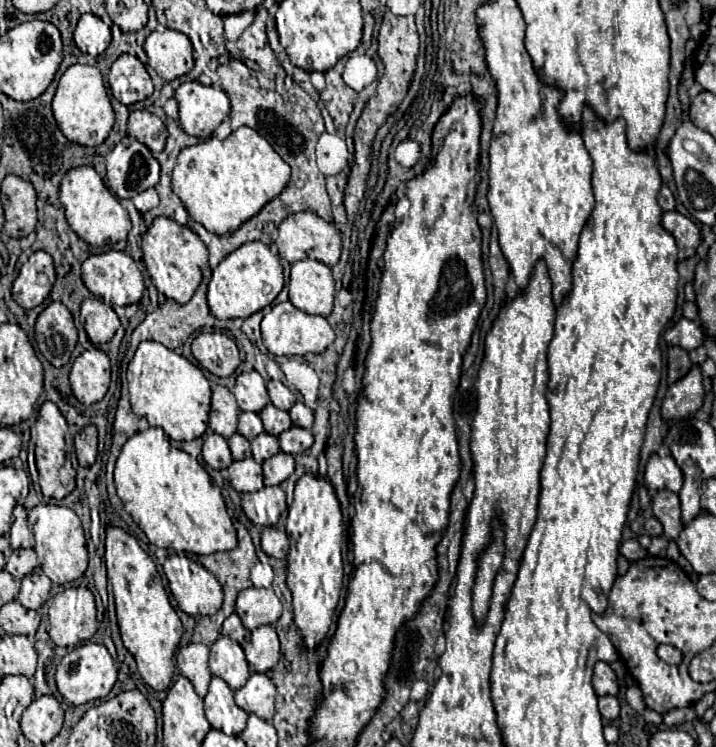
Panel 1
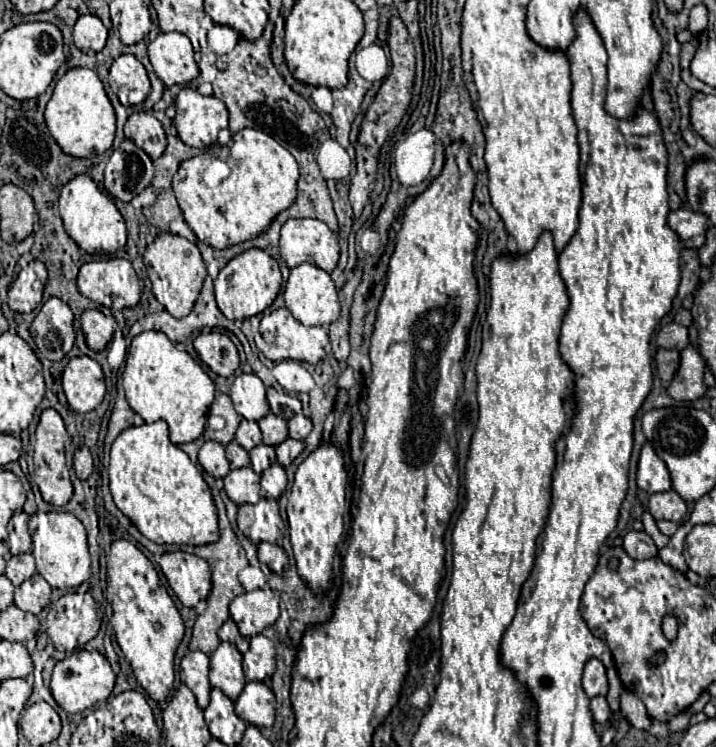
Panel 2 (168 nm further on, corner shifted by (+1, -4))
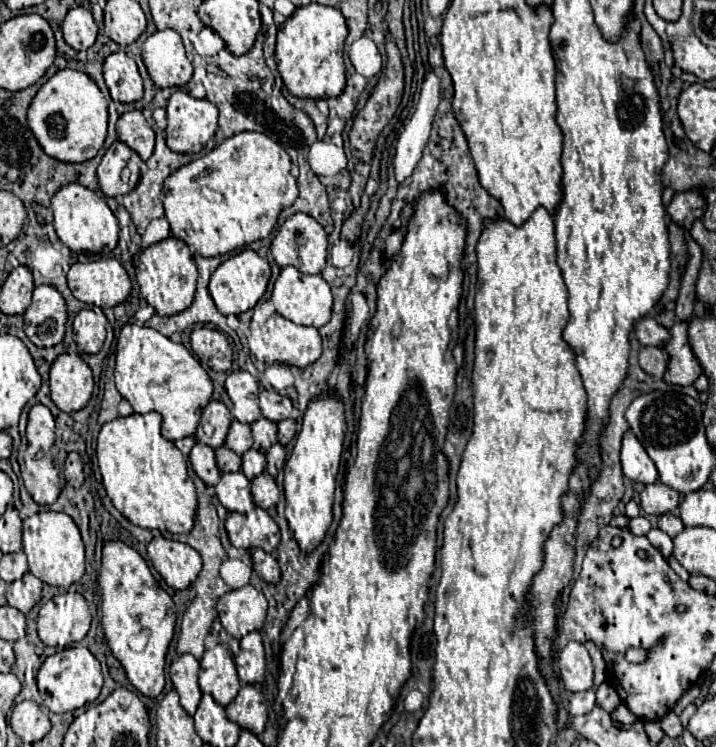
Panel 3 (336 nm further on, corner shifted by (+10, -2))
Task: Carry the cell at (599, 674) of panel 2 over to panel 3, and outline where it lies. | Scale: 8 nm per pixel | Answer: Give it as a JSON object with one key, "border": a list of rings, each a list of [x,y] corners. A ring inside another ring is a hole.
{"border":[[[568,642],[558,654],[558,672],[568,692],[590,690],[592,682],[592,660],[588,650],[580,642]]]}

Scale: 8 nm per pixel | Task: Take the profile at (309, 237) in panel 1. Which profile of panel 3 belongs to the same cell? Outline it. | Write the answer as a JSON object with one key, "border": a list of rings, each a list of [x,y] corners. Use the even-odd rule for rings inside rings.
{"border":[[[300,212],[282,224],[270,250],[280,268],[294,266],[306,274],[320,274],[326,266],[328,234],[312,216]]]}

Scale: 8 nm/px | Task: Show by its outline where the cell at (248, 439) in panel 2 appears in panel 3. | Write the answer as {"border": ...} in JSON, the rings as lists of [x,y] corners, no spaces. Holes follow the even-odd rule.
{"border":[[[232,420],[232,426],[228,430],[228,436],[226,436],[226,446],[230,450],[234,450],[236,454],[244,454],[246,450],[252,448],[252,434],[250,434],[250,426],[248,424],[242,424],[238,420]]]}

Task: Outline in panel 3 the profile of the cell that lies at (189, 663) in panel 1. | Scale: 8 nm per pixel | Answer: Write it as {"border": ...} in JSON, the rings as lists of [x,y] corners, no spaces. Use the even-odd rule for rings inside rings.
{"border":[[[192,654],[180,656],[170,666],[170,678],[174,684],[174,690],[180,696],[180,704],[186,710],[186,714],[194,714],[198,708],[198,702],[202,698],[202,692],[198,688],[198,670],[200,664]]]}

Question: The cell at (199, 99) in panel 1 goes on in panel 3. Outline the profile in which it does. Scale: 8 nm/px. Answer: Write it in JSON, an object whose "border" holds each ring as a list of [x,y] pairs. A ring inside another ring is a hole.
{"border":[[[174,92],[166,108],[166,144],[180,154],[198,154],[218,128],[218,110],[212,102],[196,100],[188,92]]]}

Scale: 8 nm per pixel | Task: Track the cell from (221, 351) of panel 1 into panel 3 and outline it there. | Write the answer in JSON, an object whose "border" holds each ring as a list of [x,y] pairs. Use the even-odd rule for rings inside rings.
{"border":[[[206,326],[194,328],[190,334],[190,346],[194,354],[216,372],[228,372],[232,366],[232,348],[220,330]]]}

